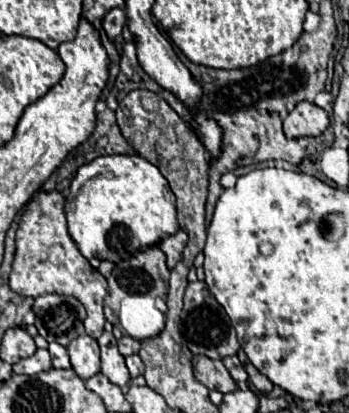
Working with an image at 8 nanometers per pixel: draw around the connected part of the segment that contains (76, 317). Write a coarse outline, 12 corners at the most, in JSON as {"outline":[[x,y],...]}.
{"outline":[[39,295],[35,327],[67,347],[81,335],[83,305],[73,297]]}

